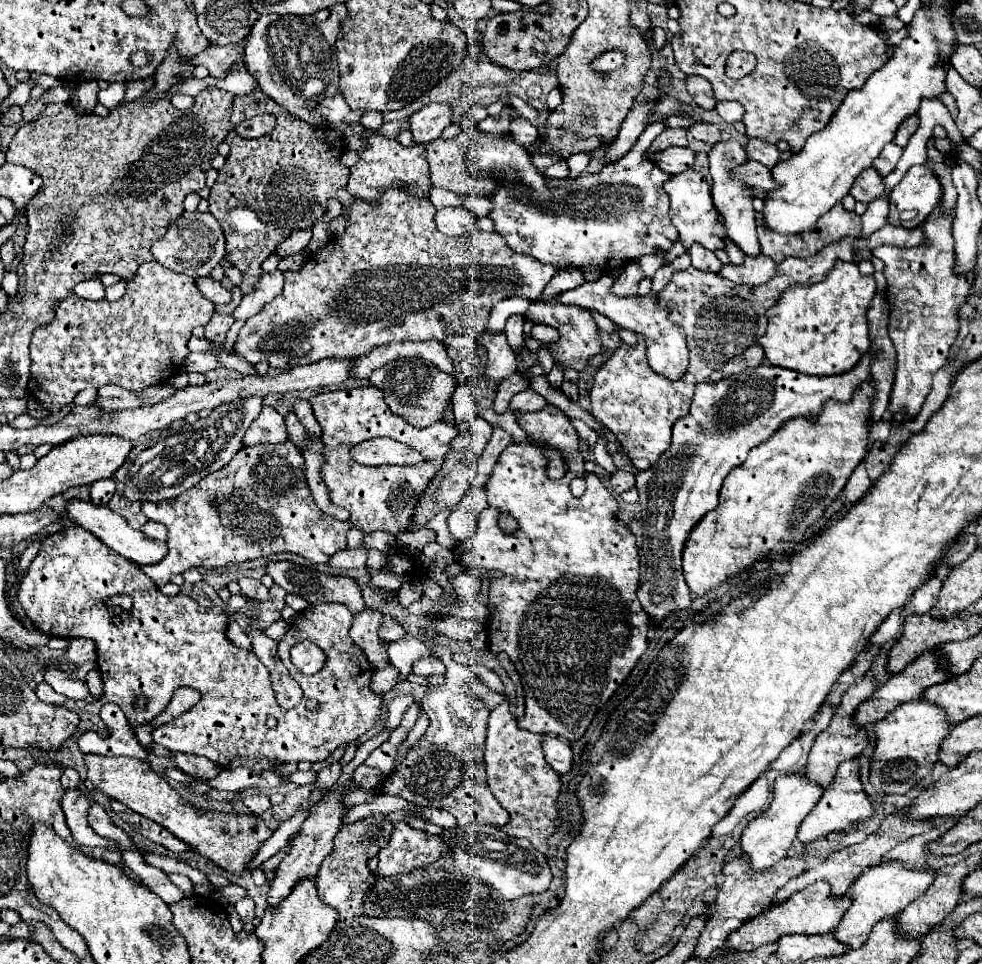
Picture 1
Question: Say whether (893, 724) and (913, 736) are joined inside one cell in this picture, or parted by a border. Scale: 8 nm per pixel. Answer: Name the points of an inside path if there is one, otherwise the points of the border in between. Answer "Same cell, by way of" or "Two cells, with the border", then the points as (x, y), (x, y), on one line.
Same cell, by way of (902, 729)

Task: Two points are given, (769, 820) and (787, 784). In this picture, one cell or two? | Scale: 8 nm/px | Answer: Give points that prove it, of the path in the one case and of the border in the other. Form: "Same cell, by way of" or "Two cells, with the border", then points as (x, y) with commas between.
Same cell, by way of (773, 826)

